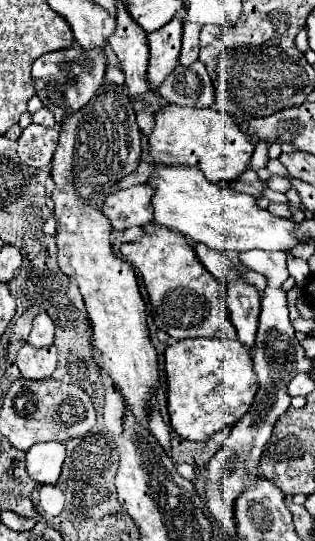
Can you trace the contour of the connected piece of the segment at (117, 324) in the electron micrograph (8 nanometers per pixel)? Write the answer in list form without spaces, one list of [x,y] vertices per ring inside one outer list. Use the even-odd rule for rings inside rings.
[[[103,82],[95,98],[75,114],[67,116],[59,128],[59,142],[51,160],[51,178],[55,190],[51,200],[57,218],[59,268],[73,278],[89,308],[89,324],[93,330],[93,348],[101,352],[99,366],[107,370],[113,384],[131,406],[135,418],[147,418],[151,394],[159,384],[157,352],[149,340],[145,302],[139,294],[137,278],[129,262],[115,256],[109,234],[111,222],[99,206],[107,194],[117,190],[117,182],[131,174],[141,162],[141,130],[135,120],[135,104],[123,86]]]

